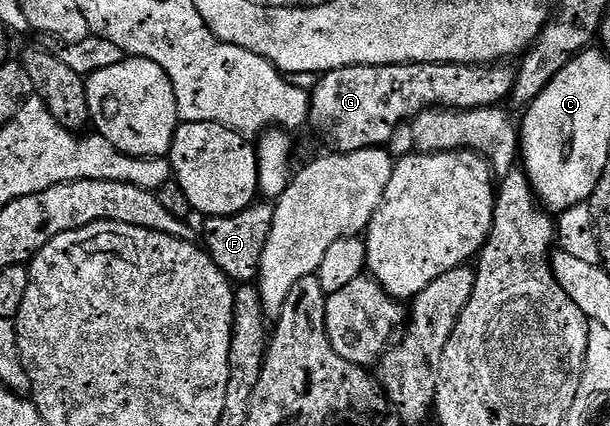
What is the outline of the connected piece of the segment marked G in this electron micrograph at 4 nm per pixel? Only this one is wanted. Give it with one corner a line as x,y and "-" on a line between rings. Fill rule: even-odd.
411,62
405,66
345,66
330,70
317,79
310,95
309,125
330,145
331,151
351,154
361,150
382,148
389,143
396,128
409,123
425,110
479,110
489,106
501,107
502,101
514,92
516,70
510,64
457,66
451,62

